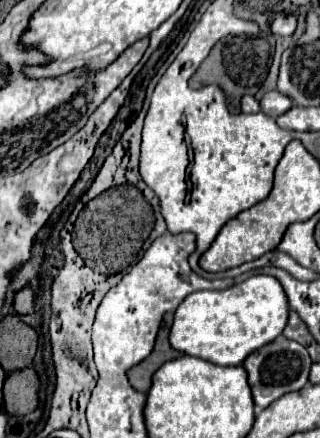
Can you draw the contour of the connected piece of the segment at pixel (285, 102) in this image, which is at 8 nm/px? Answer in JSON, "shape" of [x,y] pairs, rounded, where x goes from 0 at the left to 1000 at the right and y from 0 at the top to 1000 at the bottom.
{"shape":[[[844,208],[831,212],[819,226],[813,226],[813,240],[819,240],[819,253],[844,267],[875,267],[888,263],[906,244],[913,244],[913,226],[875,208]]]}

